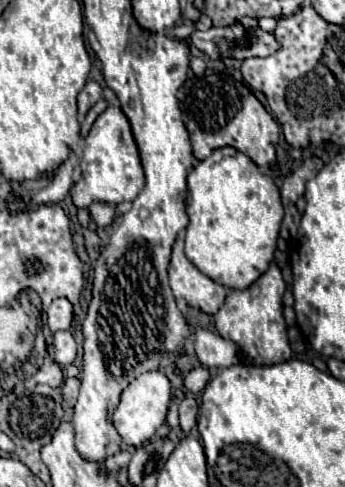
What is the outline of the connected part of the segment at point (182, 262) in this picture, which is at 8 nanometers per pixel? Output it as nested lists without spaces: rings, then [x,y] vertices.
[[[180,233],[172,245],[168,275],[176,299],[186,299],[188,305],[212,315],[222,307],[228,289],[214,283],[188,261],[188,257],[184,255],[184,233]]]

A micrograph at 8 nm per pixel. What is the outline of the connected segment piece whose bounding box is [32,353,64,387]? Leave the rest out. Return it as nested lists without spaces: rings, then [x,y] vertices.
[[[52,353],[46,355],[44,365],[38,369],[38,373],[32,377],[32,381],[36,383],[45,383],[50,387],[60,387],[64,383],[64,373],[60,369],[60,365],[56,363],[56,359],[52,357]]]

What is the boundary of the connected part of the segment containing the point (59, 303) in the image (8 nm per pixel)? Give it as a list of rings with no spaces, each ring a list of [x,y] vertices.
[[[58,297],[52,301],[52,305],[46,311],[48,315],[48,327],[50,331],[60,331],[60,329],[70,329],[72,319],[74,319],[74,311],[72,311],[72,303],[64,297]]]

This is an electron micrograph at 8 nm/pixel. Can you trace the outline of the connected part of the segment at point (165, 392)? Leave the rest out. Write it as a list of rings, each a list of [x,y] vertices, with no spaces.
[[[148,371],[138,375],[122,393],[120,393],[120,403],[114,411],[114,427],[120,433],[120,437],[124,439],[124,443],[140,447],[144,441],[148,441],[150,437],[156,435],[158,427],[164,425],[166,421],[166,413],[168,413],[168,405],[170,405],[170,381],[166,379],[164,373],[160,371]]]

